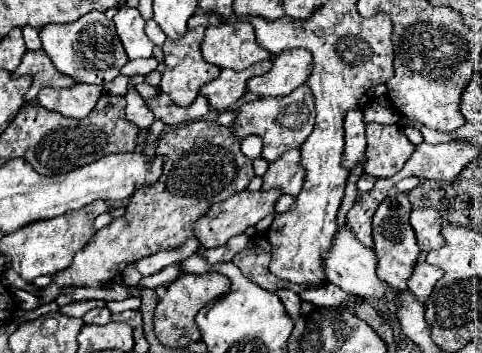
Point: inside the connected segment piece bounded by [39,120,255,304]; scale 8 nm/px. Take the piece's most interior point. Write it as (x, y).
(202, 163)

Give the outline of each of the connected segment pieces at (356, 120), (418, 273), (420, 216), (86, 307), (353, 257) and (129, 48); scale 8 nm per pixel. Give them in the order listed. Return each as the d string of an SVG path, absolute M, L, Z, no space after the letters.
M347 112L345 116L345 156L343 156L343 166L347 172L353 172L357 164L363 162L365 158L365 122L361 112Z
M417 262L417 268L413 270L413 276L409 278L409 290L415 296L427 298L433 292L433 288L441 276L443 276L441 268L435 268L427 262Z
M415 208L411 212L411 228L417 236L417 244L423 252L437 250L443 246L443 236L441 236L441 216L433 208Z
M89 300L70 304L60 307L60 312L71 317L82 318L85 313L97 307L106 307L106 302L103 300Z
M345 224L345 228L337 230L337 234L331 242L331 248L327 252L323 252L323 268L325 268L327 282L339 286L341 290L345 290L349 294L357 294L361 298L377 298L377 300L381 300L387 292L395 294L395 290L391 286L387 286L383 280L379 280L375 274L375 252L373 252L373 248L365 248L353 236L349 224Z
M123 6L113 18L117 26L117 34L125 46L129 60L137 58L151 58L153 42L145 34L145 20L141 18L137 8Z

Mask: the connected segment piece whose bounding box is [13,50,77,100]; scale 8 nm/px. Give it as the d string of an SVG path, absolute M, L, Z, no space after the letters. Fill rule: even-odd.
M43 50L27 52L23 56L19 68L13 72L13 78L21 78L21 76L33 78L33 86L25 94L25 100L33 100L37 96L39 88L69 88L69 86L77 84L73 78L57 72L57 68L53 68L49 56L45 56Z

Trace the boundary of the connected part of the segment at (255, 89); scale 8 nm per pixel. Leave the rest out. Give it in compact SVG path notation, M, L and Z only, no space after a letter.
M289 50L273 56L273 68L247 82L249 92L259 96L287 96L301 86L313 70L309 50Z

